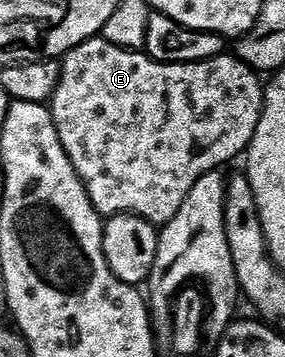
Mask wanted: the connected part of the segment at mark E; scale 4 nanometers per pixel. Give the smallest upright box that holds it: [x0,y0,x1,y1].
[50,38,266,226]

